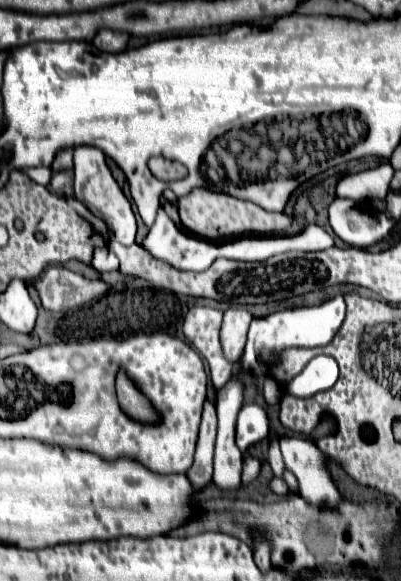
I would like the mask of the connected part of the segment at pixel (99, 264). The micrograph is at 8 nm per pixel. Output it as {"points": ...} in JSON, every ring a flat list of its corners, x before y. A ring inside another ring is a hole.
{"points":[[97,248,93,256,93,268,97,272,113,272,119,268,119,262,115,260,115,254,109,248]]}

